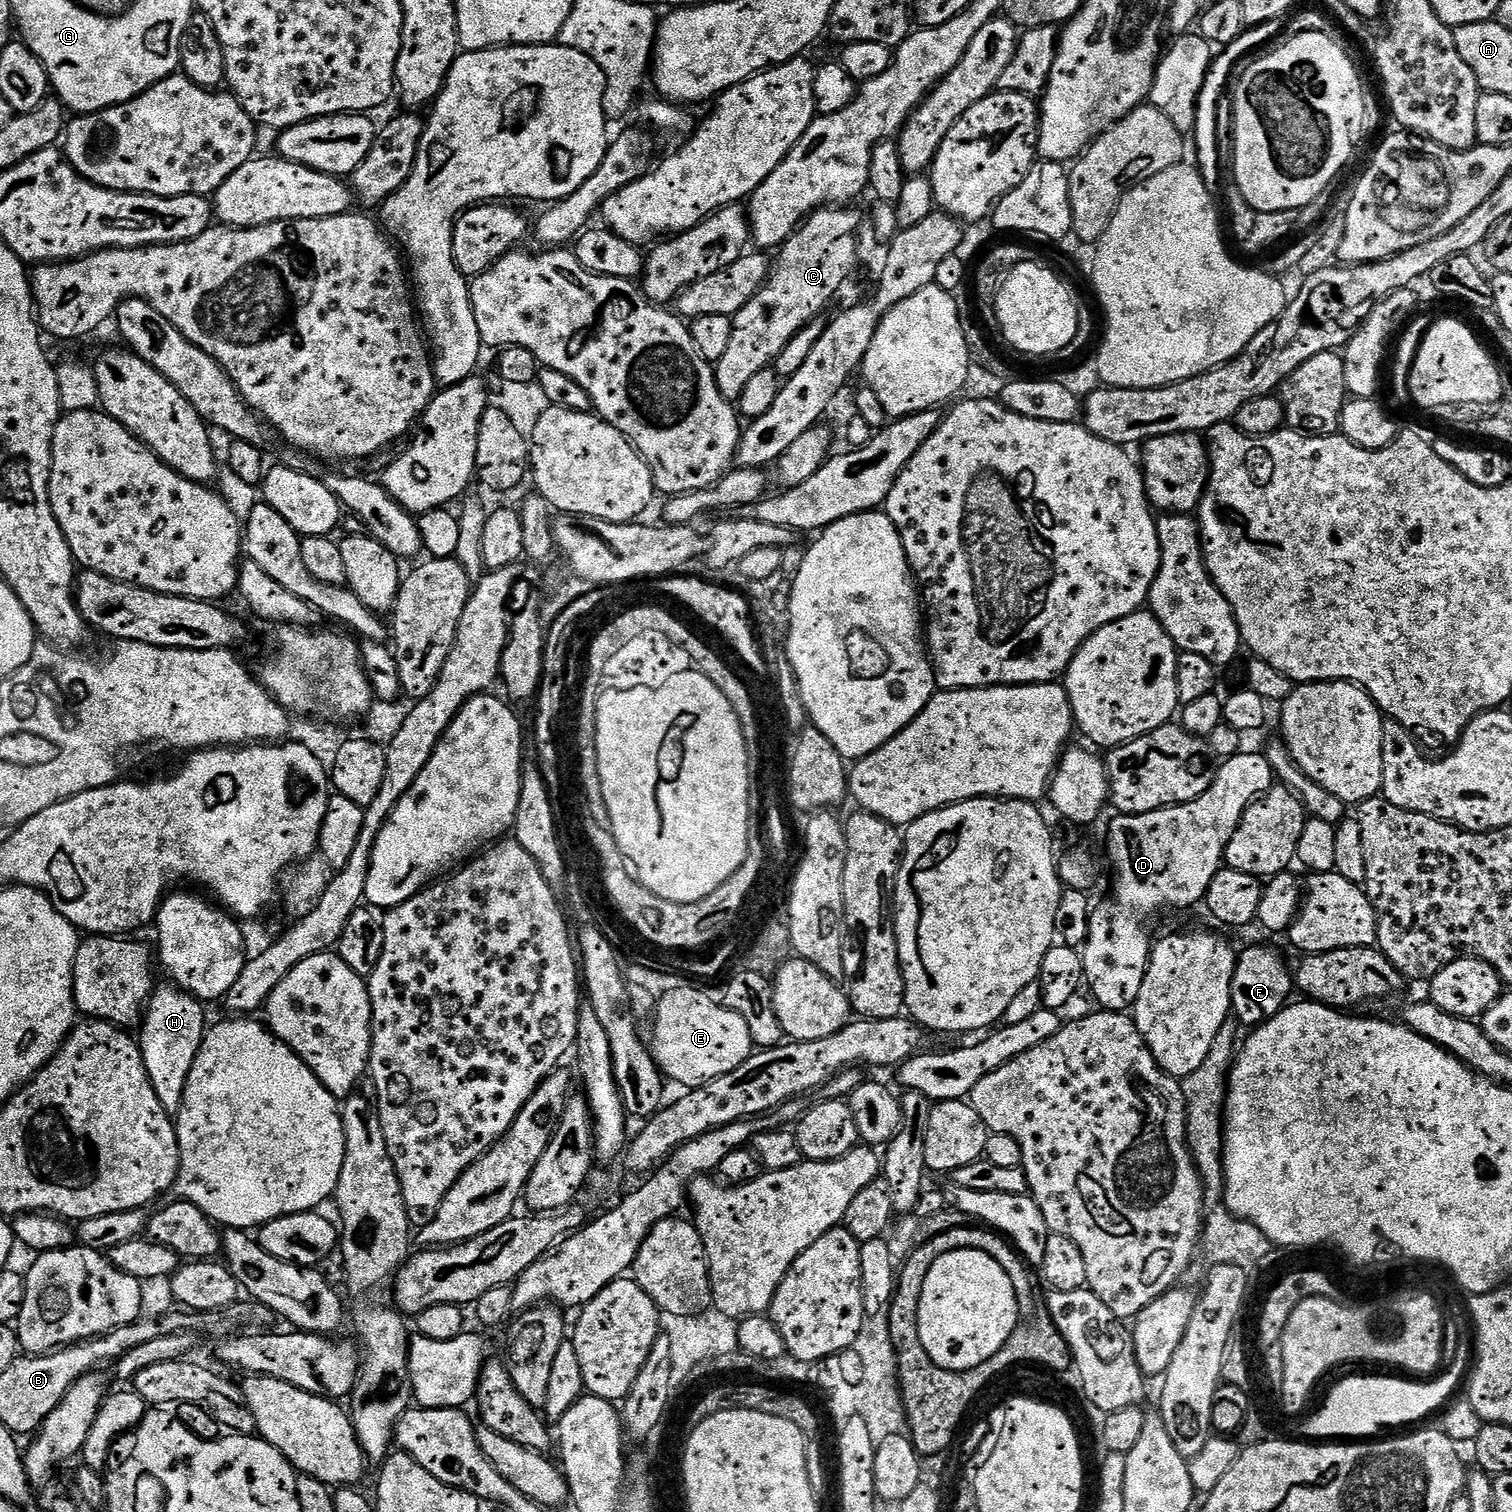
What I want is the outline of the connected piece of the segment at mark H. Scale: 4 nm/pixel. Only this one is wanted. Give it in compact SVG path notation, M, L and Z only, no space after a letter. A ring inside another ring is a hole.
M175 986L157 987L148 997L144 1019L138 1028L138 1043L148 1077L154 1086L154 1094L158 1094L162 1106L169 1114L180 1111L188 1075L204 1041L204 1008L205 1005L196 997Z

